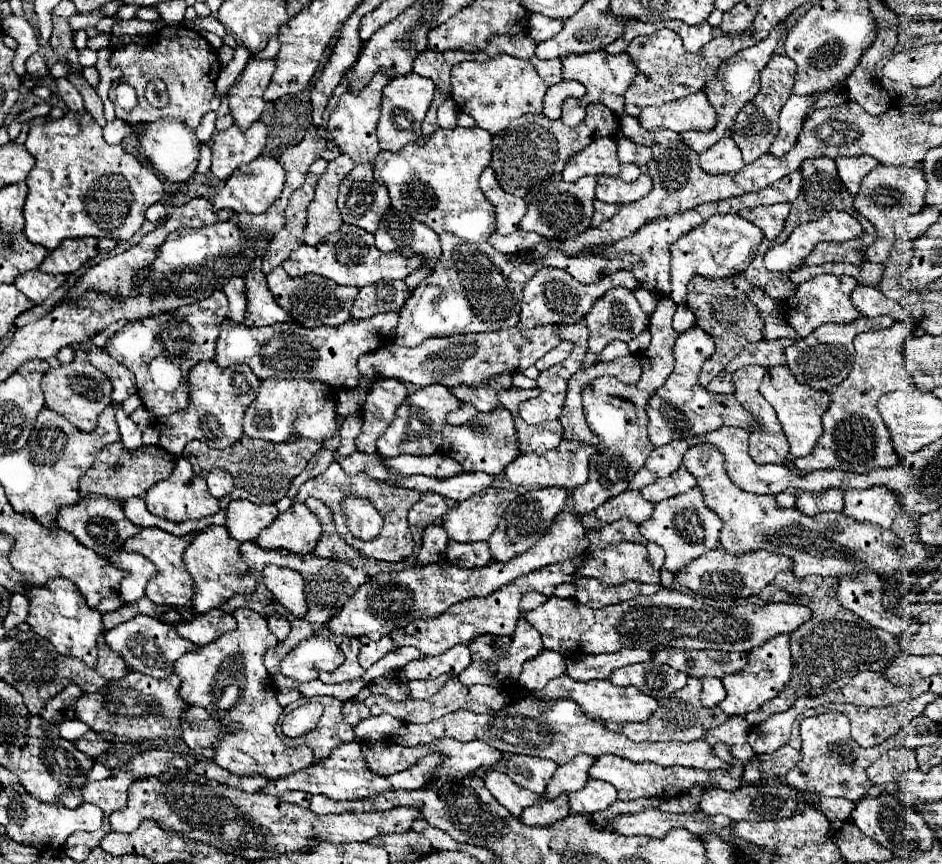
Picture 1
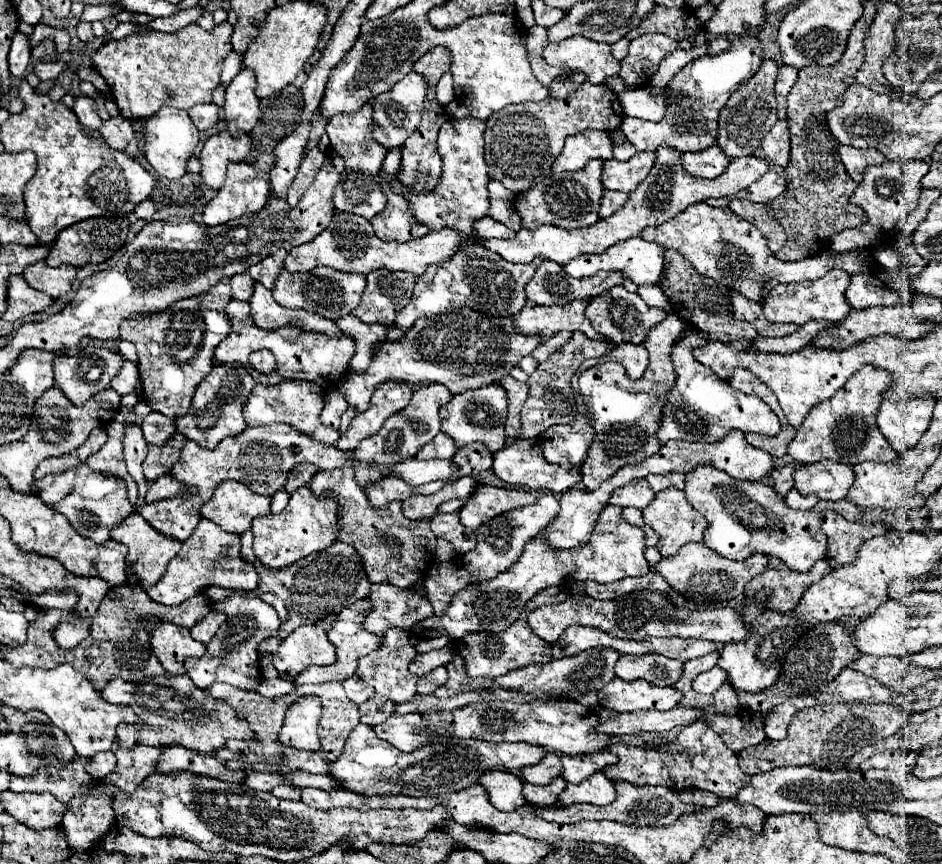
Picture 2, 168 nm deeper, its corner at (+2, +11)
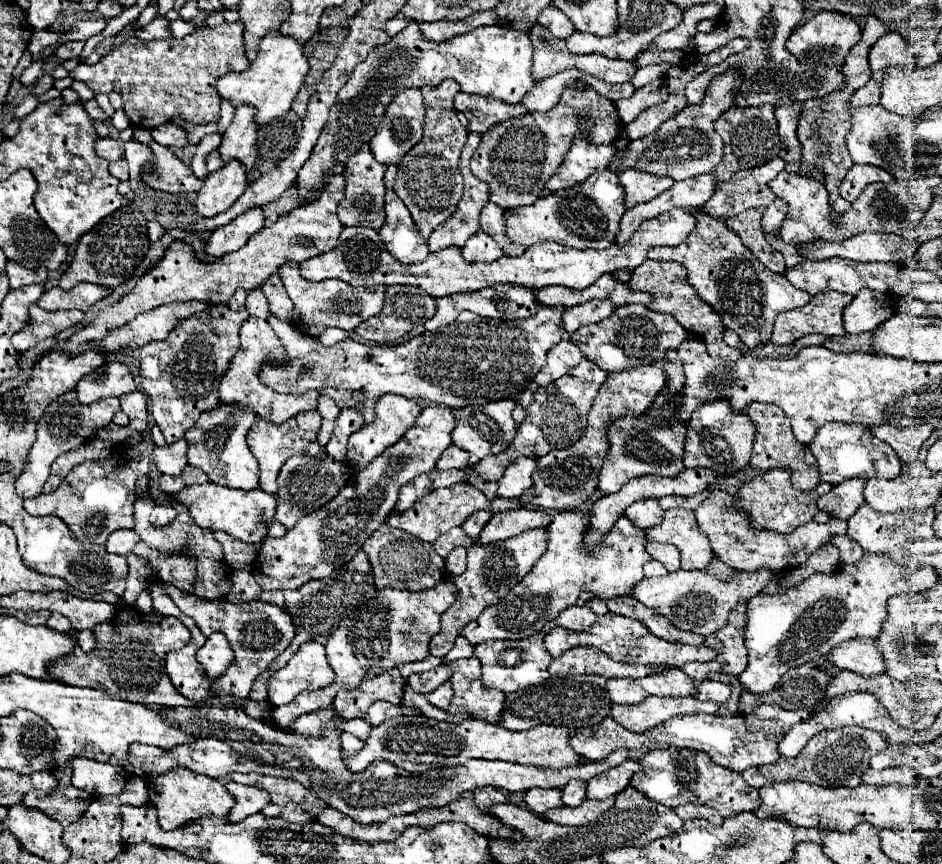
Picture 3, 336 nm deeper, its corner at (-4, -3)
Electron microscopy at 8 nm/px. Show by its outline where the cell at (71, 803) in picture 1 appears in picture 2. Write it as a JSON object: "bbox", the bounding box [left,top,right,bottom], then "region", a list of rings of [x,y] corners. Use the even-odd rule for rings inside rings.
{"bbox":[10,757,90,803],"region":[[[76,757],[72,763],[66,767],[46,767],[44,771],[38,771],[32,777],[16,777],[12,775],[10,789],[12,791],[50,791],[52,795],[60,797],[62,803],[70,803],[70,799],[76,793],[76,787],[84,781],[88,781],[88,765],[90,759]]]}

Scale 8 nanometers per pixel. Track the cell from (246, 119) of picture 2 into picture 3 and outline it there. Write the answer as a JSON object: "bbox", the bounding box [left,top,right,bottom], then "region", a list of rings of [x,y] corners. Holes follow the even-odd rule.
{"bbox":[218,105,256,171],"region":[[[244,105],[236,107],[236,115],[222,135],[222,143],[218,147],[222,163],[232,159],[240,161],[246,171],[252,169],[256,161],[256,123],[254,123],[254,107]]]}

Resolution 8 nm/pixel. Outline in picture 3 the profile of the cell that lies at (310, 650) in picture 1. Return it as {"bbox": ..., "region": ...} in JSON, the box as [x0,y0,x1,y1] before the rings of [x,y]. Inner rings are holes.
{"bbox":[268,641,334,707],"region":[[[316,641],[302,643],[284,669],[268,679],[268,701],[278,707],[290,703],[302,691],[316,691],[334,681],[324,645]]]}

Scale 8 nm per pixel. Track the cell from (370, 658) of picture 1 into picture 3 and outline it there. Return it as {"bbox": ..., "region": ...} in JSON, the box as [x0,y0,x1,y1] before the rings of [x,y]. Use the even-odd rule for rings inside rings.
{"bbox":[334,669,404,719],"region":[[[390,669],[378,677],[366,677],[354,691],[340,691],[334,699],[334,709],[344,719],[366,719],[366,711],[374,701],[400,705],[402,693],[404,679],[398,669]]]}

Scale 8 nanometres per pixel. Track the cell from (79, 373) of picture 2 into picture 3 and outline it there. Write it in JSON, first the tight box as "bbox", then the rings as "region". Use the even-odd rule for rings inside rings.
{"bbox":[76,363,134,405],"region":[[[106,363],[76,385],[78,401],[86,405],[104,397],[120,397],[134,389],[134,375],[124,363]]]}

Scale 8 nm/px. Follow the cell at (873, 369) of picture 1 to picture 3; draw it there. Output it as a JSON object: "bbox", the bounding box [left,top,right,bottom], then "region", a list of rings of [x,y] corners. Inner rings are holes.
{"bbox":[810,423,902,485],"region":[[[826,423],[810,443],[810,451],[816,457],[820,479],[832,485],[838,485],[846,479],[860,477],[860,479],[894,479],[902,463],[890,445],[878,441],[870,435],[870,431],[862,425],[846,425],[846,423]]]}

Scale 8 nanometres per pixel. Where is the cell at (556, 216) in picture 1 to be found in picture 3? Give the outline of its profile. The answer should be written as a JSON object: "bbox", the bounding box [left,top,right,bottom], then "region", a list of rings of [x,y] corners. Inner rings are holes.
{"bbox":[504,169,624,251],"region":[[[606,169],[590,175],[582,185],[540,197],[534,205],[506,209],[504,221],[506,235],[512,243],[522,243],[524,247],[530,247],[540,241],[554,241],[564,247],[584,251],[612,247],[624,211],[624,187],[618,175]]]}

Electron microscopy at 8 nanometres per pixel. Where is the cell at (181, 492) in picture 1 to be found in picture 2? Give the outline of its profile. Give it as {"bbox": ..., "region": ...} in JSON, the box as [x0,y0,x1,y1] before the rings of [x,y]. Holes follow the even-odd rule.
{"bbox":[144,473,186,503],"region":[[[164,473],[164,475],[160,475],[160,477],[152,483],[152,487],[148,489],[148,493],[146,493],[144,499],[146,499],[148,503],[154,503],[154,501],[160,501],[160,499],[172,499],[172,497],[184,493],[184,491],[186,491],[184,485],[180,485],[180,483],[176,481],[176,477],[172,477],[170,473]]]}

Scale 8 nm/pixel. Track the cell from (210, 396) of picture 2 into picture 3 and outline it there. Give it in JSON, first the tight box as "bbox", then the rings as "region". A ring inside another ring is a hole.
{"bbox":[186,405,258,491],"region":[[[220,405],[214,411],[204,413],[196,425],[186,433],[188,449],[188,463],[202,469],[212,483],[230,487],[230,489],[244,489],[252,491],[258,487],[258,461],[248,451],[246,433],[254,425],[256,415],[252,411],[242,411],[236,405]]]}

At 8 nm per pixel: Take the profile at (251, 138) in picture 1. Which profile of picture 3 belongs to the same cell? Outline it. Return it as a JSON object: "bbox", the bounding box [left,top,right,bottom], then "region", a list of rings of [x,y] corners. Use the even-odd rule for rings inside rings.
{"bbox":[196,161,248,217],"region":[[[230,161],[216,173],[210,173],[204,187],[198,191],[196,209],[202,217],[214,217],[228,207],[246,191],[248,179],[242,163]]]}

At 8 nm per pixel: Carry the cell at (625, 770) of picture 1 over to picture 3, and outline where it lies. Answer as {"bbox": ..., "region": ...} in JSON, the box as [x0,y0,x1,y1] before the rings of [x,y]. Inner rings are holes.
{"bbox":[630,747,760,819],"region":[[[670,747],[666,751],[650,751],[642,757],[640,765],[644,769],[632,777],[630,785],[640,793],[644,793],[648,799],[662,803],[666,807],[678,807],[686,803],[706,805],[720,811],[724,819],[730,819],[744,811],[754,813],[760,807],[758,789],[750,787],[740,773],[716,765],[702,751],[676,749],[676,747]]]}

